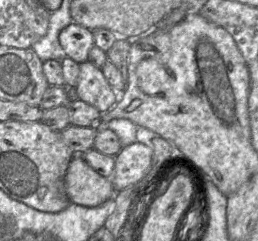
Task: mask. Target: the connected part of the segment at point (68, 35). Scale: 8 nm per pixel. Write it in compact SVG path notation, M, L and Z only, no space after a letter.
M75 22L65 27L58 38L66 56L78 64L88 60L89 51L95 45L93 31Z

